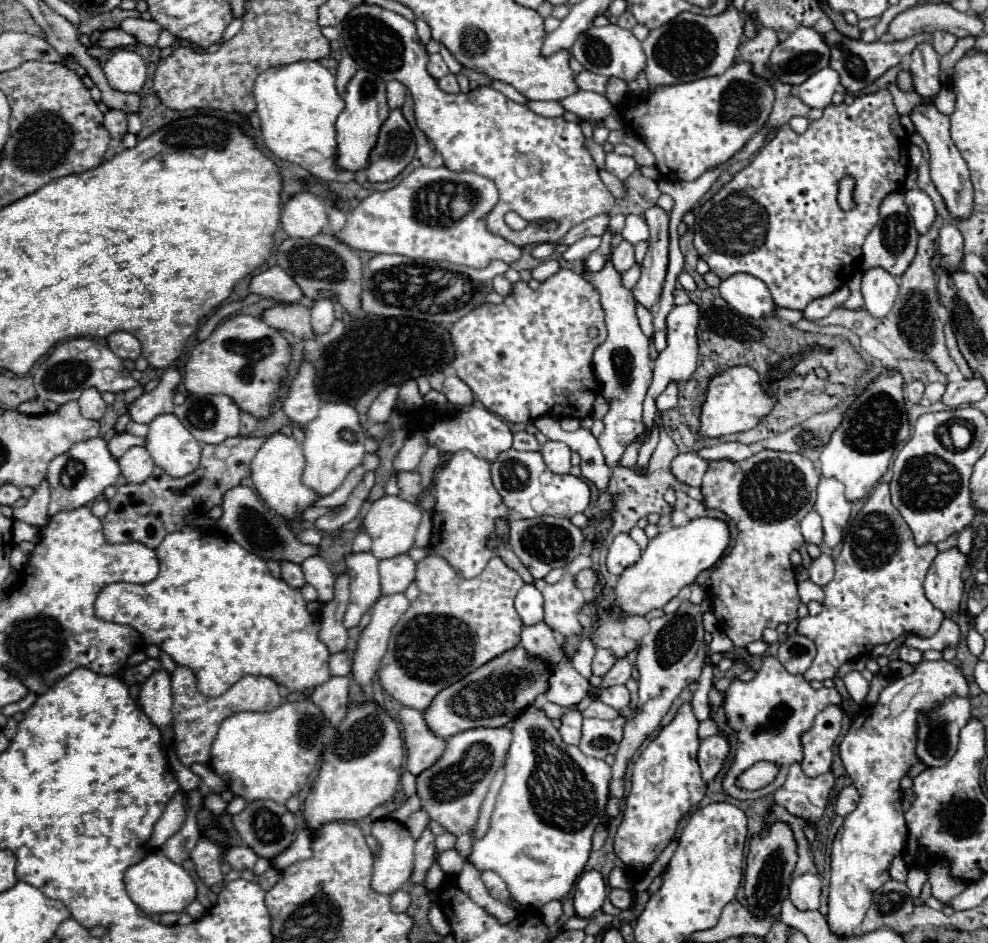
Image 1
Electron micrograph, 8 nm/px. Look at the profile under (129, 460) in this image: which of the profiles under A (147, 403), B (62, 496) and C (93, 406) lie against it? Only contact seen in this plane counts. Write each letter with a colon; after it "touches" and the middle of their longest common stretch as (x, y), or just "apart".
A: apart
B: touches (119, 466)
C: apart

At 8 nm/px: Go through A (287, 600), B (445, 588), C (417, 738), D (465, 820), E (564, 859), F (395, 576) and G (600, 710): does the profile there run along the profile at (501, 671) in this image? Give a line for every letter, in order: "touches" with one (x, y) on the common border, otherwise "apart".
A: apart
B: touches (470, 673)
C: touches (432, 729)
D: touches (477, 727)
E: touches (521, 713)
F: apart
G: apart

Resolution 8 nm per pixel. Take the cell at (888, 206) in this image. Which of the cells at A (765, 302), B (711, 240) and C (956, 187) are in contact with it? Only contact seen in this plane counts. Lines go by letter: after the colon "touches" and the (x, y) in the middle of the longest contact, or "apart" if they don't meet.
A: apart
B: touches (875, 224)
C: apart

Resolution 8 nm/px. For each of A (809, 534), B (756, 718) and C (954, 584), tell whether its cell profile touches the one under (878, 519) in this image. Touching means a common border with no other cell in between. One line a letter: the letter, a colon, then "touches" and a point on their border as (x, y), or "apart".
A: apart
B: touches (806, 679)
C: touches (924, 589)

